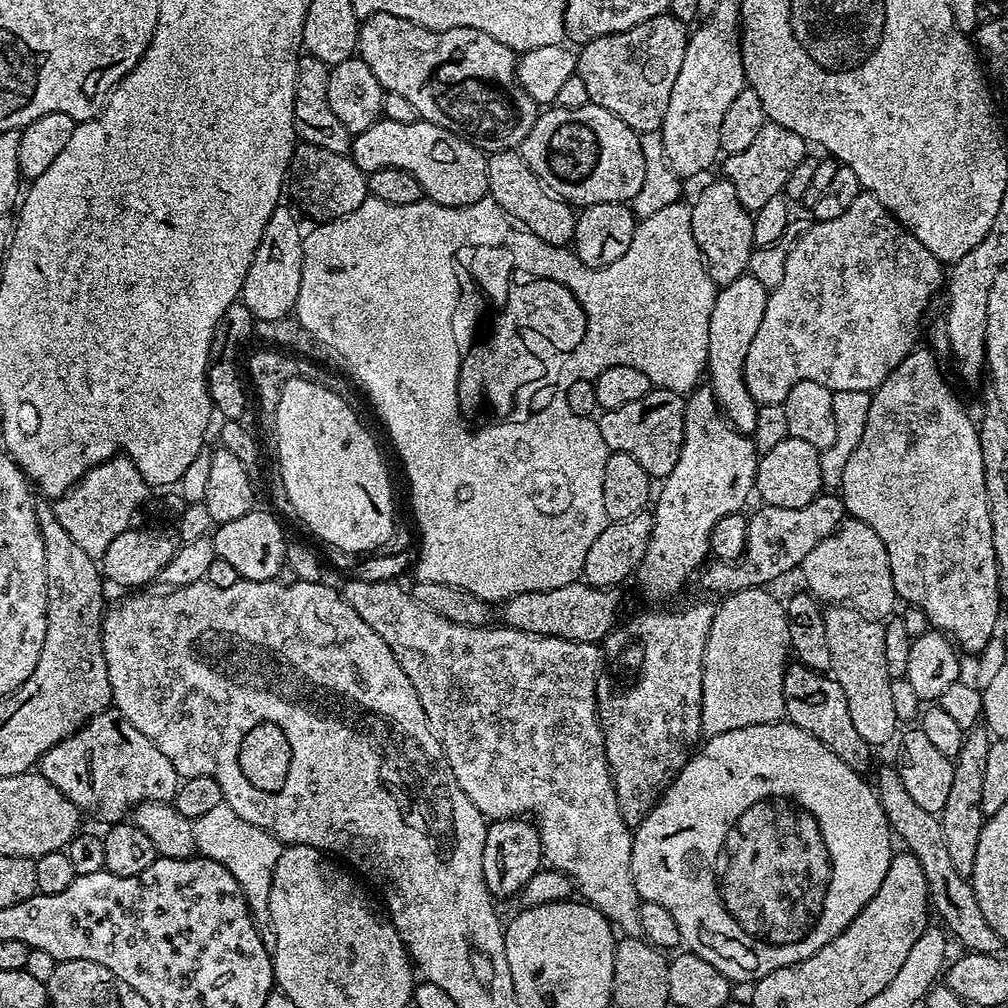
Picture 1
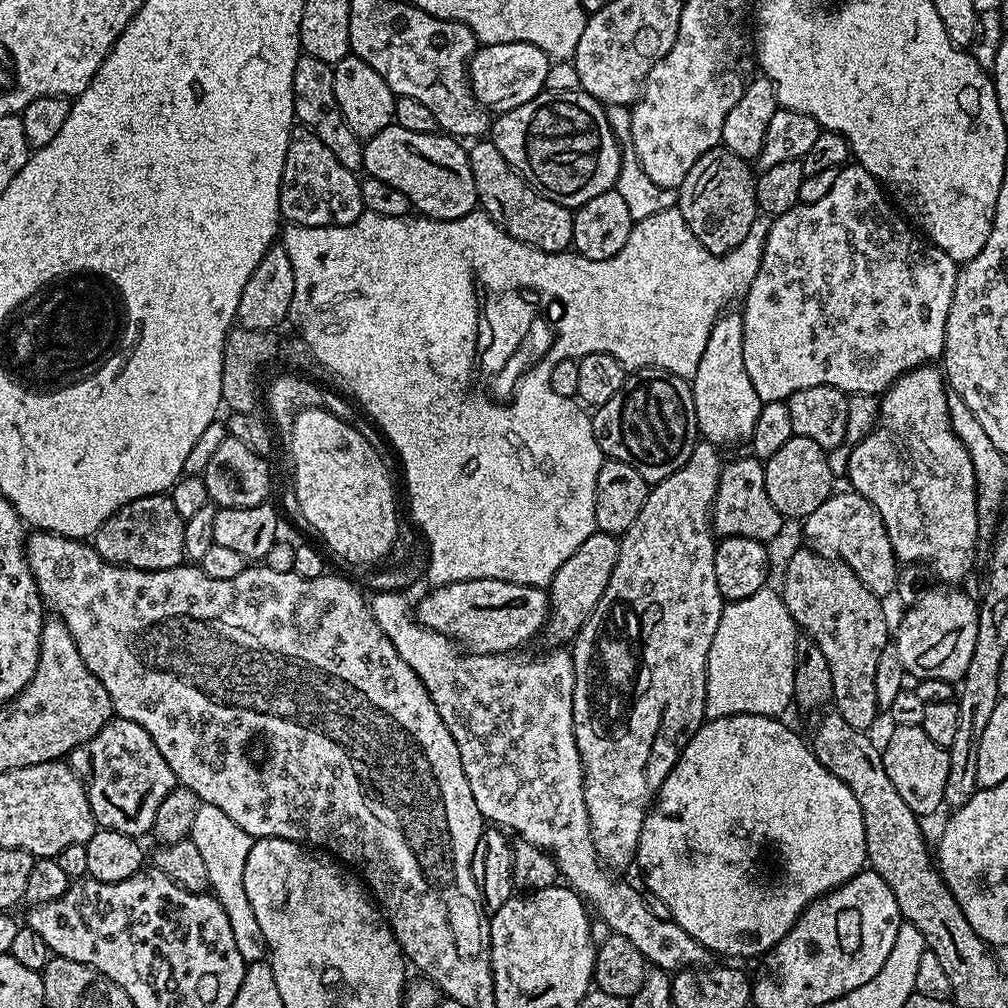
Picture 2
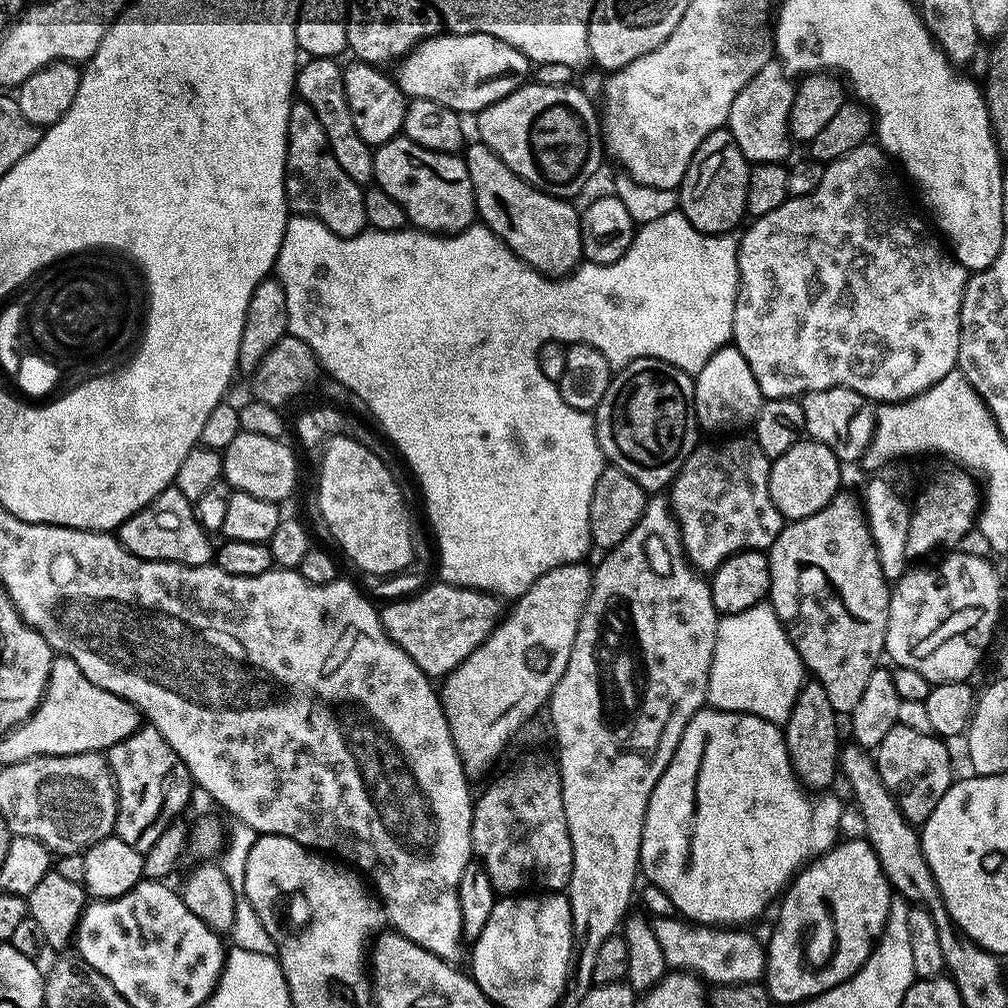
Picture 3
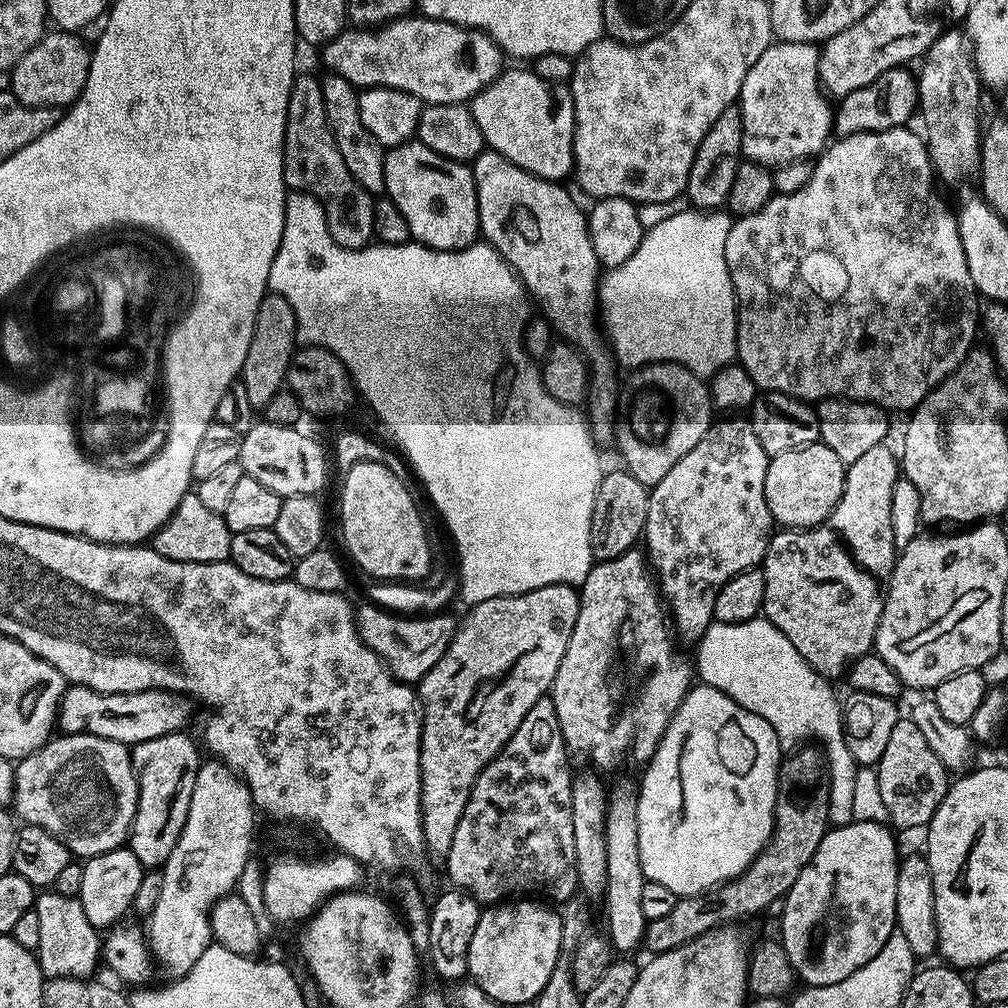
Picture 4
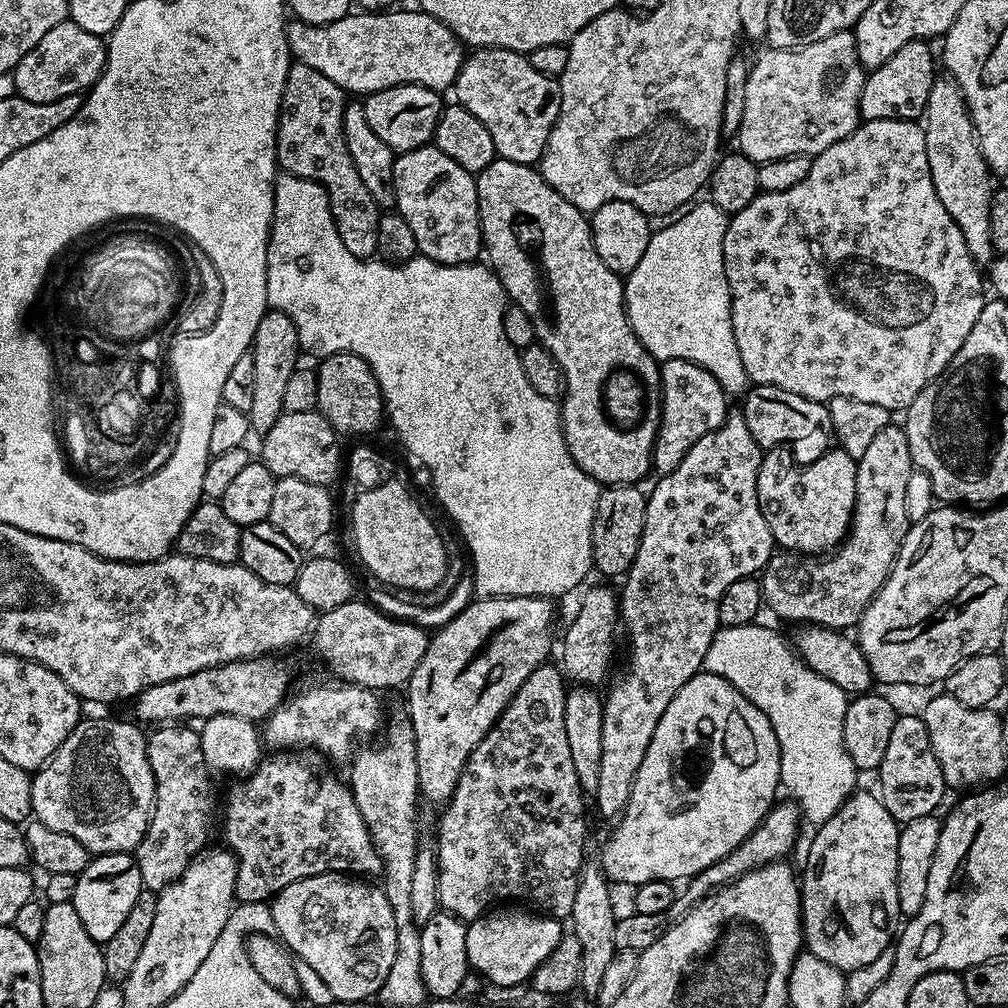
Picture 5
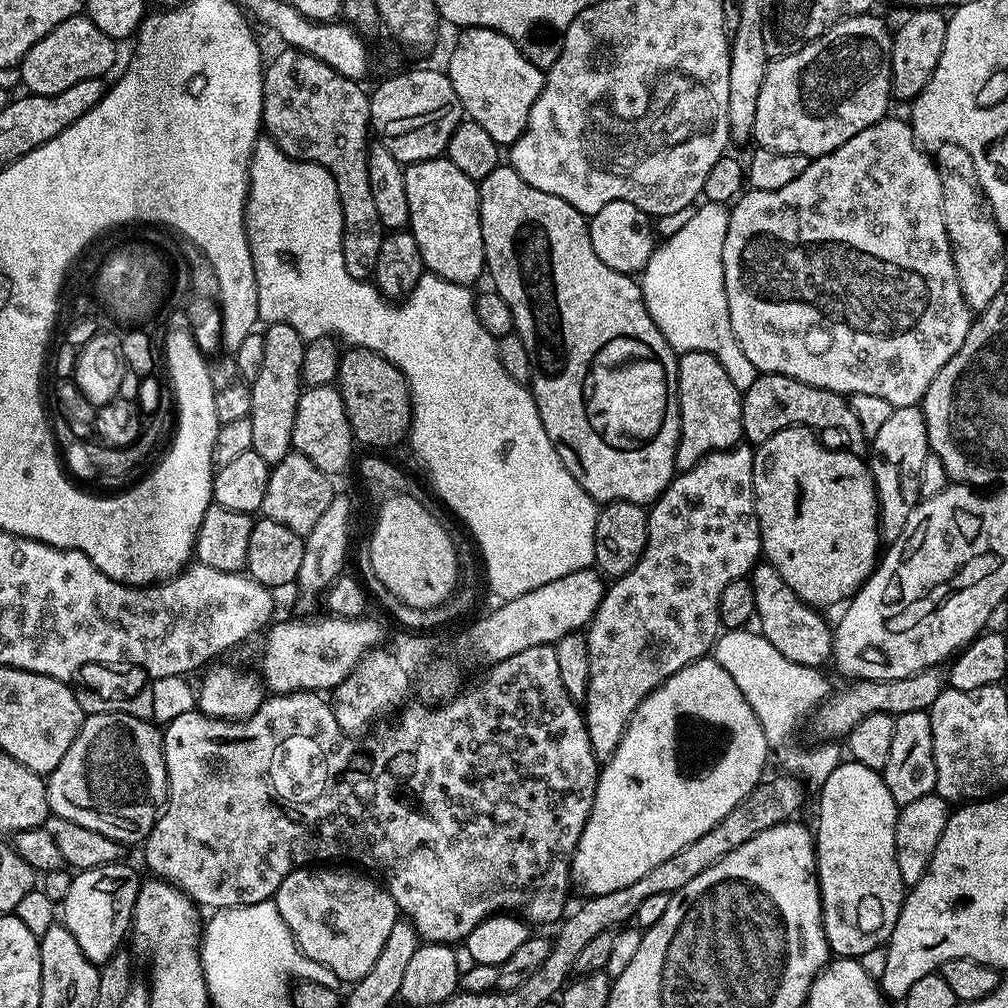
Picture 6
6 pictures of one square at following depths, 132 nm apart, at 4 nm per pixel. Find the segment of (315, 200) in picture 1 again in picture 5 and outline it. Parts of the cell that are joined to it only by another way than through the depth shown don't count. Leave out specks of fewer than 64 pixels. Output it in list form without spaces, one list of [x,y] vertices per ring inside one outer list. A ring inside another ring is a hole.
[[[293,63],[286,74],[286,90],[282,94],[282,106],[276,131],[276,163],[285,173],[318,182],[326,190],[330,202],[330,214],[342,238],[342,246],[359,260],[371,260],[377,255],[378,222],[382,210],[370,198],[350,150],[346,150],[346,138],[342,134],[342,118],[346,93],[326,74],[318,74],[314,66]]]

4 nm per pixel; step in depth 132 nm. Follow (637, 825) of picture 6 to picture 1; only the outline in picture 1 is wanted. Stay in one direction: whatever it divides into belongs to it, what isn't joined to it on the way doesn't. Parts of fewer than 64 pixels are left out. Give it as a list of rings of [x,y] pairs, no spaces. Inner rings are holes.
[[[775,720],[766,724],[742,726],[709,735],[707,739],[688,761],[685,759],[679,765],[662,795],[651,805],[653,808],[645,814],[644,821],[631,833],[632,852],[628,855],[628,871],[637,897],[641,901],[664,906],[669,912],[679,936],[679,943],[687,951],[710,962],[714,970],[720,971],[729,982],[748,979],[751,981],[765,972],[772,972],[782,965],[801,959],[809,951],[804,939],[815,928],[820,932],[826,931],[839,916],[847,917],[861,903],[862,898],[873,891],[882,875],[884,840],[886,834],[888,835],[887,820],[873,787],[862,780],[859,771],[838,759],[808,731],[787,721]]]

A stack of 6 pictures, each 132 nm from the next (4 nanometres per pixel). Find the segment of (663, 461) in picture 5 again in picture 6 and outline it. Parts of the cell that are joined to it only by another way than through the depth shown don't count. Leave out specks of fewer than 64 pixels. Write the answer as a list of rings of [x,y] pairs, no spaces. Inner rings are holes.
[[[682,352],[678,366],[678,402],[680,403],[680,437],[676,447],[677,473],[690,470],[706,454],[734,448],[744,435],[742,394],[722,370],[722,362],[712,352]]]

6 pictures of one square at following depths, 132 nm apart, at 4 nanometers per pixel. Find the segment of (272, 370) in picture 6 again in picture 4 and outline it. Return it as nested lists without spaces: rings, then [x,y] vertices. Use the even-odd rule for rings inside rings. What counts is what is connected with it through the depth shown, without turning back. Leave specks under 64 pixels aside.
[[[269,291],[258,306],[258,314],[254,318],[254,330],[250,338],[250,346],[246,350],[244,365],[240,368],[239,383],[246,386],[246,398],[250,398],[253,410],[262,410],[274,394],[278,394],[286,384],[288,364],[292,354],[298,347],[294,306],[286,302],[278,293]]]

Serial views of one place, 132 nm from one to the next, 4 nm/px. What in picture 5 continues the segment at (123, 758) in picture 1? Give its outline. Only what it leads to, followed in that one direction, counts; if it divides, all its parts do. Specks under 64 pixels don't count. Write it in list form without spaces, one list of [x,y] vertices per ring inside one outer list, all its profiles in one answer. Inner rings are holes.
[[[160,726],[155,729],[156,732],[153,736],[147,737],[148,742],[148,761],[150,762],[150,770],[154,774],[154,782],[156,783],[156,805],[152,808],[152,817],[148,820],[148,829],[146,834],[142,838],[140,845],[134,849],[134,855],[136,858],[136,865],[138,866],[138,874],[142,874],[142,882],[144,888],[149,892],[155,892],[157,894],[163,892],[164,888],[168,884],[172,884],[176,879],[182,875],[186,870],[186,866],[195,856],[200,855],[205,848],[209,847],[210,840],[208,840],[208,831],[212,828],[212,784],[208,781],[210,777],[210,769],[208,763],[204,760],[202,754],[202,746],[200,745],[200,733],[195,727],[192,726]]]

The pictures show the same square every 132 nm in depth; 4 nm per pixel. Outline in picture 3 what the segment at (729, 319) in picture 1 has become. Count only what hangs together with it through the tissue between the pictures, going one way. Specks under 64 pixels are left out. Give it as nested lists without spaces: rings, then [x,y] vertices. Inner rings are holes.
[[[729,344],[725,348],[719,348],[694,379],[696,421],[703,431],[732,432],[755,421],[764,399],[753,371],[736,347]]]

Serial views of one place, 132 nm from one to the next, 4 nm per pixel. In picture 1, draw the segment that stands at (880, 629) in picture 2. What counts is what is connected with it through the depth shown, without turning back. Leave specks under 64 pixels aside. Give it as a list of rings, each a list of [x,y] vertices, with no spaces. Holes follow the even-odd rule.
[[[828,606],[823,609],[826,646],[830,656],[830,675],[842,690],[854,730],[862,734],[869,746],[882,746],[898,727],[894,708],[890,706],[889,677],[884,676],[884,642],[871,619],[855,608]]]

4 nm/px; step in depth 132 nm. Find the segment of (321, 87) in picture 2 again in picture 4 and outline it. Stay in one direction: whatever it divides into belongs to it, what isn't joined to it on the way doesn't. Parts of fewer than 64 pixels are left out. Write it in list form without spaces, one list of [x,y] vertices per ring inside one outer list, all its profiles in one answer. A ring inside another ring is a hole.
[[[331,74],[325,77],[320,80],[320,85],[322,86],[322,100],[326,102],[326,118],[338,142],[338,151],[346,162],[346,170],[354,174],[354,182],[358,182],[362,190],[373,194],[383,193],[386,182],[386,166],[384,165],[386,149],[378,142],[378,138],[374,138],[374,134],[370,134],[370,130],[366,130],[366,125],[362,122],[360,92],[356,85],[346,82],[346,78]]]

